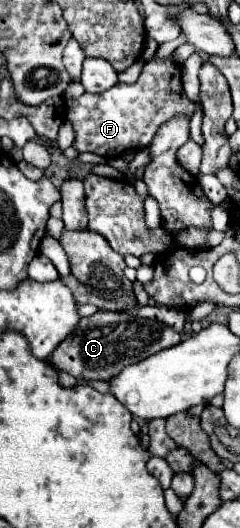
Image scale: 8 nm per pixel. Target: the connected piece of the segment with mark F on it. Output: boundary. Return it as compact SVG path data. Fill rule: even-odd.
M152 57L144 63L140 77L132 85L118 83L104 93L84 93L76 99L66 99L66 119L72 123L76 141L74 149L78 153L90 151L100 157L118 157L126 151L150 147L156 131L172 117L184 115L192 117L196 111L196 101L188 99L182 81L180 65L170 57Z

